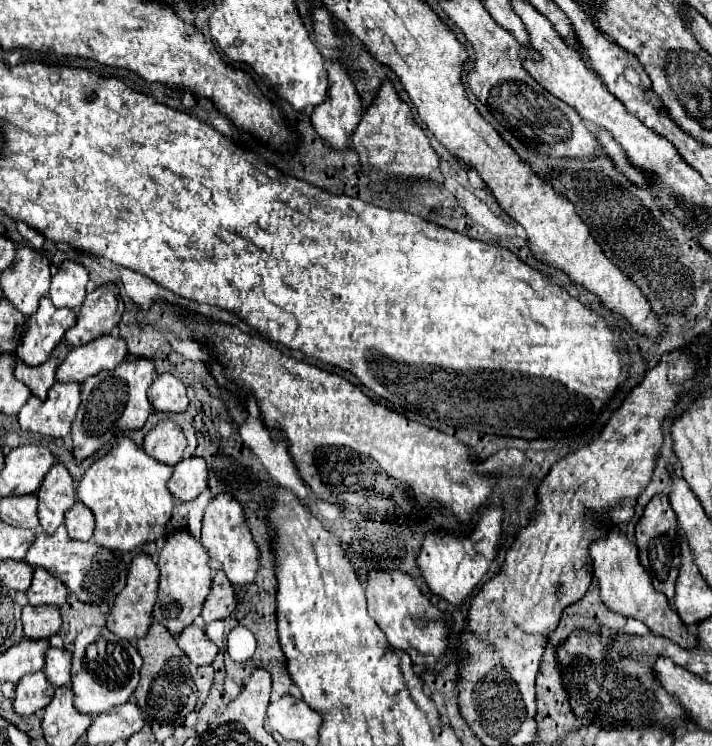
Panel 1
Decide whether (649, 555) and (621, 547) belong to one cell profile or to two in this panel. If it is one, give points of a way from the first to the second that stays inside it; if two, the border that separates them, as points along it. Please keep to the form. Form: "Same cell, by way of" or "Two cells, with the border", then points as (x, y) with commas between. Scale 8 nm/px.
Two cells, with the border (634, 541), (638, 547), (640, 562), (644, 566), (645, 571), (648, 571), (653, 587), (659, 593), (665, 594), (672, 600)

